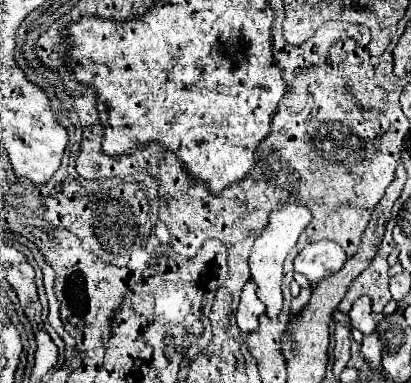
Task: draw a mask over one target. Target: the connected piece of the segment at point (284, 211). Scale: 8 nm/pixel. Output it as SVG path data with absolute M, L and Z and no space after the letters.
M283 205L277 213L269 215L269 223L265 231L255 239L251 257L249 257L249 267L251 267L251 279L257 283L257 297L265 303L267 315L275 319L281 311L283 297L281 297L281 277L283 277L283 261L291 247L297 243L301 231L311 223L313 215L311 209L305 205Z

